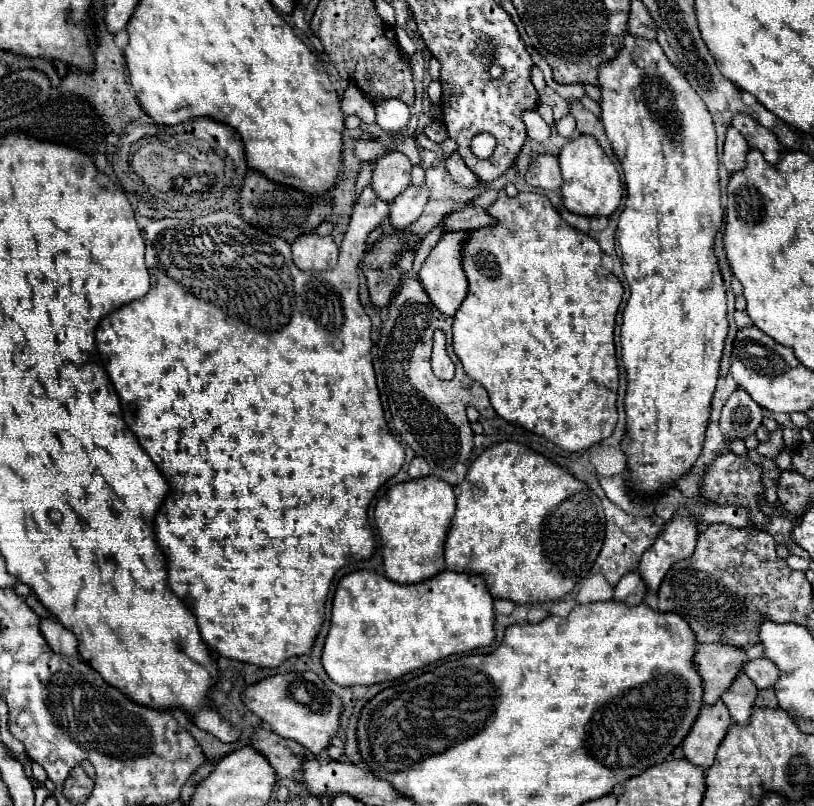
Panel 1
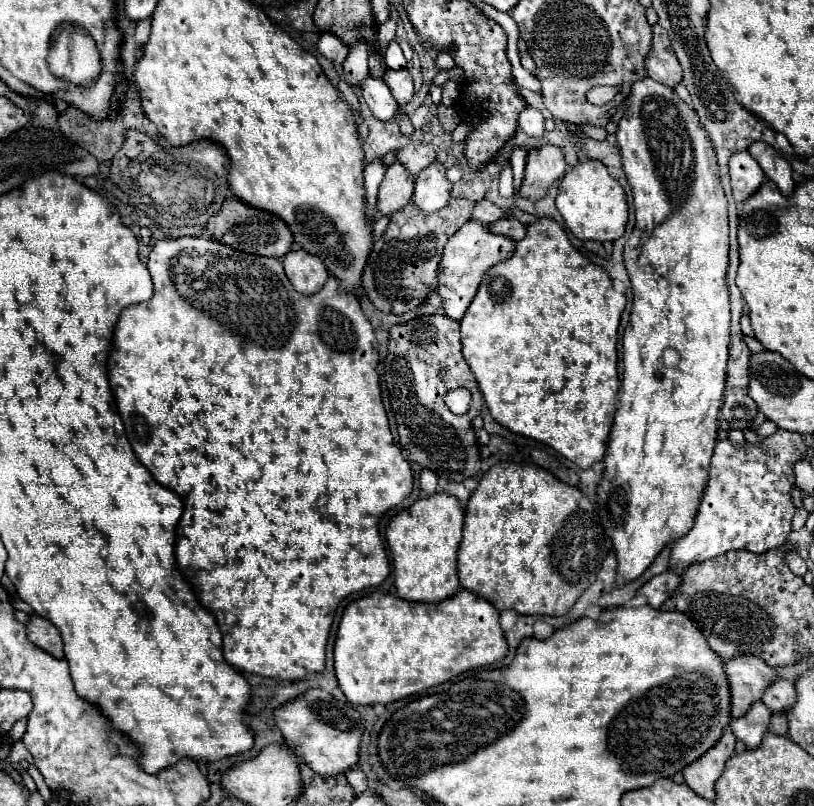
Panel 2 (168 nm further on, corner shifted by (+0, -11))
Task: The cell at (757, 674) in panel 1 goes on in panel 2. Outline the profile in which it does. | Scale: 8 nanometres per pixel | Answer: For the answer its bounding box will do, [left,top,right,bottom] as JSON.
[761,679,795,711]

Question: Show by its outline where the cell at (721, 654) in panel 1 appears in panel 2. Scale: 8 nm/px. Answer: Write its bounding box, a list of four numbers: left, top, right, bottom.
[723,655,777,717]

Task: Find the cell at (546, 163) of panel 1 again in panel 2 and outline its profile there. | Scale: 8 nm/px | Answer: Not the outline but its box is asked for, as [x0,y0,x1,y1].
[519,145,565,201]

